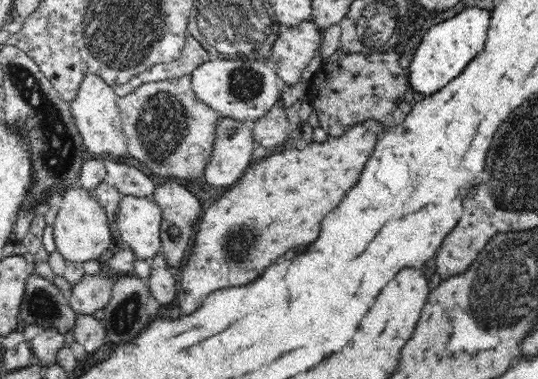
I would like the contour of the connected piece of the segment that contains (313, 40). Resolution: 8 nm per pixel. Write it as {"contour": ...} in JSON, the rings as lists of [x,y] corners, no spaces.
{"contour":[[[311,20],[294,27],[283,27],[271,49],[271,61],[281,84],[294,84],[321,49],[320,28]]]}

